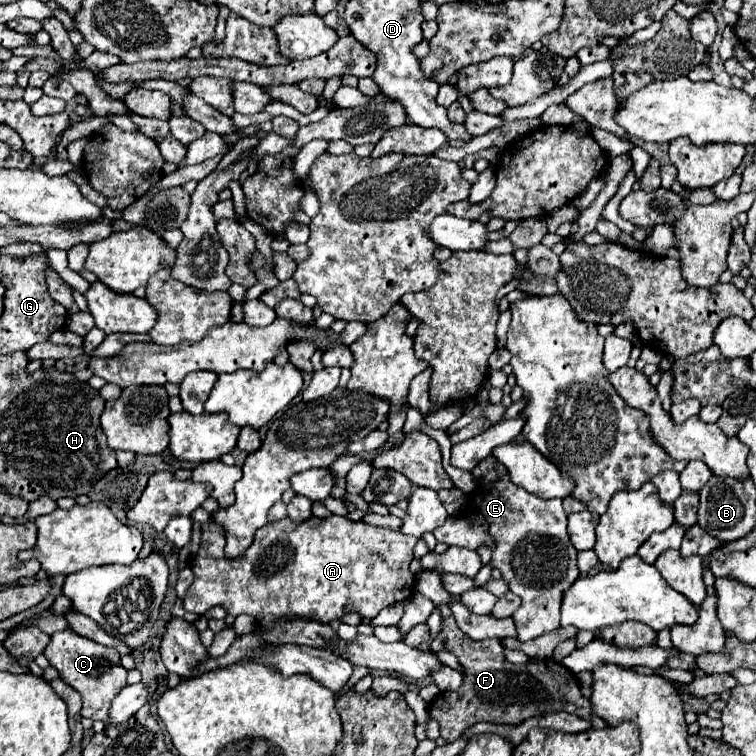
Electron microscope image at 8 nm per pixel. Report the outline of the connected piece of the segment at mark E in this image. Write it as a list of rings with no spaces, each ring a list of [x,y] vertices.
[[[507,475],[499,477],[495,483],[483,483],[473,493],[467,495],[467,511],[461,515],[447,517],[445,525],[433,531],[435,539],[445,545],[461,545],[467,549],[479,549],[481,545],[491,549],[491,565],[501,571],[503,579],[507,581],[509,589],[523,599],[523,605],[513,613],[513,621],[517,625],[517,639],[529,641],[543,633],[551,633],[559,627],[559,609],[561,609],[561,595],[575,583],[579,577],[577,567],[577,549],[569,541],[567,535],[567,513],[563,511],[561,499],[541,499],[525,489],[511,483]]]

